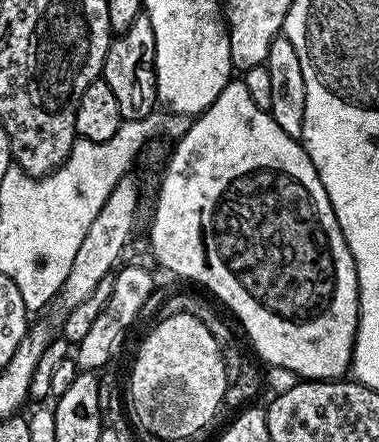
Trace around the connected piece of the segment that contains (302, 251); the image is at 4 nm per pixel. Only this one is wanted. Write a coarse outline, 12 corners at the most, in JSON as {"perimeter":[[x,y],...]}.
{"perimeter":[[233,78],[152,252],[265,365],[351,369],[360,287],[297,137]]}

